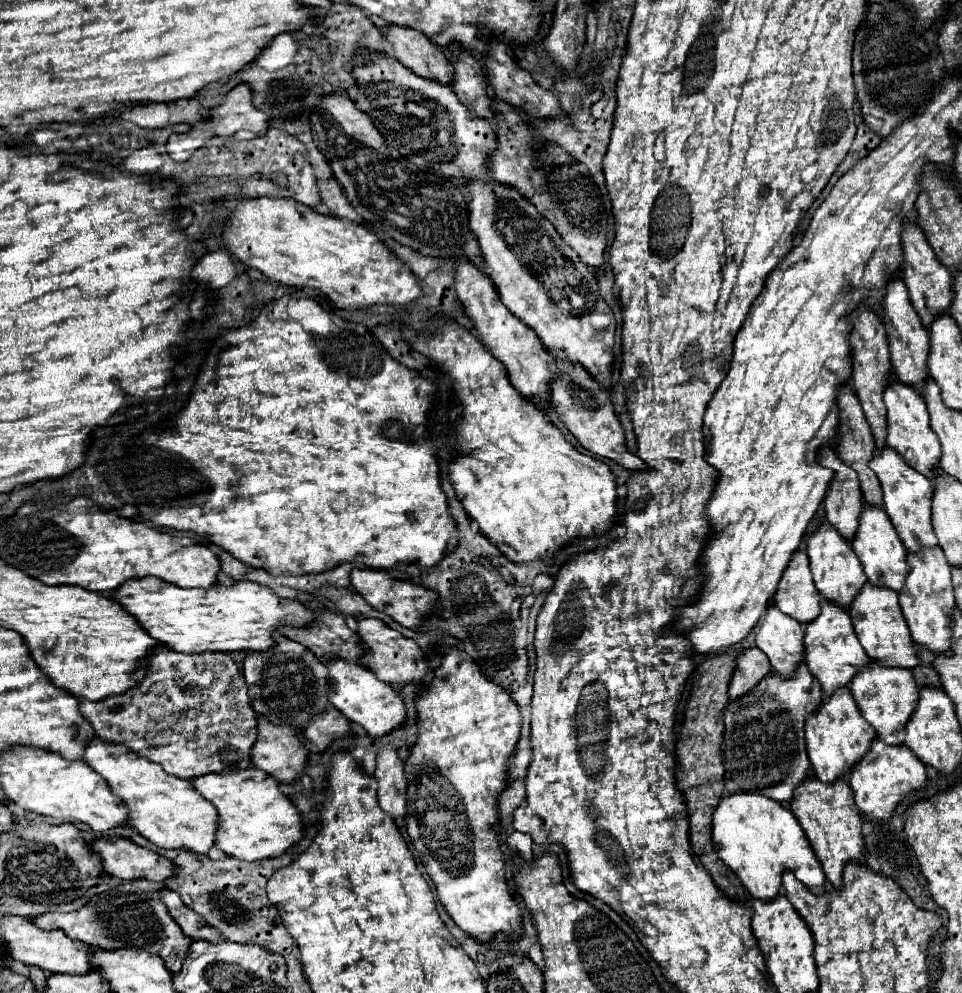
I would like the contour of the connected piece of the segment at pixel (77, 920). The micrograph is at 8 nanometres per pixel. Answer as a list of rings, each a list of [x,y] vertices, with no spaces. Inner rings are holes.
[[[127,886],[121,890],[113,890],[109,894],[97,896],[83,904],[73,912],[45,912],[41,916],[29,916],[29,920],[43,930],[63,930],[69,938],[81,940],[91,948],[135,948],[145,950],[149,954],[157,954],[163,958],[171,972],[179,972],[179,964],[183,964],[183,956],[187,956],[187,948],[191,940],[183,936],[181,928],[169,916],[167,906],[141,890],[129,892]]]

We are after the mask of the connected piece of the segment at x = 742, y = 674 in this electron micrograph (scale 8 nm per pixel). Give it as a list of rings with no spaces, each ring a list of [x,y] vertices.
[[[747,648],[745,652],[741,652],[741,656],[737,656],[735,660],[735,672],[729,684],[729,698],[741,696],[743,692],[747,692],[747,688],[755,688],[755,684],[759,684],[761,676],[765,676],[767,672],[771,672],[771,664],[767,656],[759,652],[759,648]]]

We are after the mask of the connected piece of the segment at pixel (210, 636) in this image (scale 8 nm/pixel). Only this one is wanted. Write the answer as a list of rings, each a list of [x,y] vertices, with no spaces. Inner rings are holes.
[[[145,576],[121,584],[111,592],[111,600],[121,604],[151,638],[175,652],[263,652],[273,646],[273,632],[279,626],[307,626],[313,620],[311,610],[301,602],[279,598],[267,586],[251,580],[237,580],[231,586],[215,582],[203,590],[179,588],[155,576]]]

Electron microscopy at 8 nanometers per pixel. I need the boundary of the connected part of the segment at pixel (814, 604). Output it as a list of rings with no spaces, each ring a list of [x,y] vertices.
[[[795,552],[775,592],[777,608],[781,612],[787,612],[787,616],[799,620],[801,624],[807,624],[819,614],[821,600],[823,596],[819,594],[811,578],[807,554]]]

